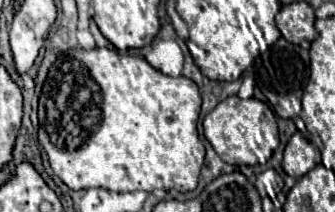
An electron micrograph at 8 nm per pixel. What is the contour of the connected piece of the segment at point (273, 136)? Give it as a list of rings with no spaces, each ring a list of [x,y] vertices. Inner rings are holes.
[[[238,95],[226,97],[204,117],[204,137],[214,151],[232,165],[264,165],[278,147],[278,125],[270,107],[258,99],[240,99]]]

